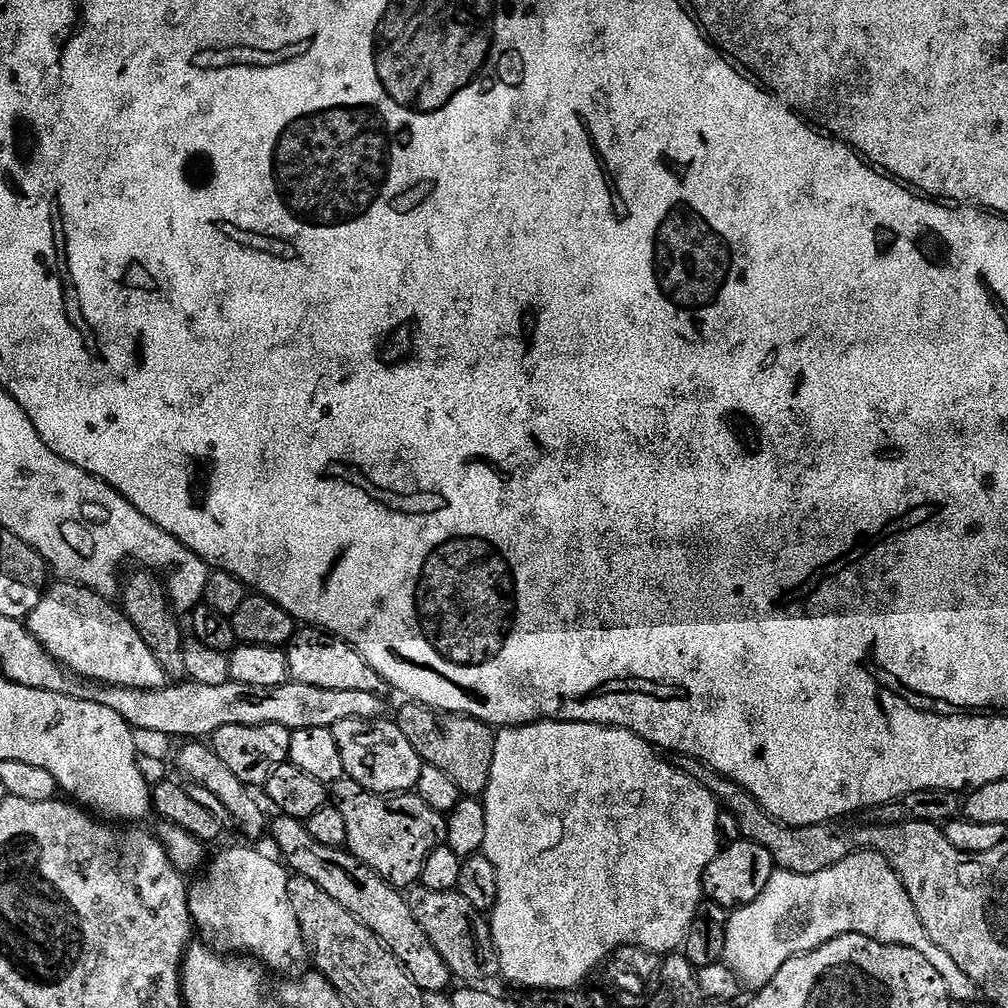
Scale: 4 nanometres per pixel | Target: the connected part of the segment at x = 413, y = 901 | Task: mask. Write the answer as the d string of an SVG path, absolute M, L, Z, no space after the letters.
M416 886L407 893L406 899L414 918L418 918L418 926L422 926L434 950L442 954L442 962L446 962L457 981L480 982L476 980L492 980L501 975L500 959L489 921L477 908L470 906L466 898L462 898L460 891L443 892Z

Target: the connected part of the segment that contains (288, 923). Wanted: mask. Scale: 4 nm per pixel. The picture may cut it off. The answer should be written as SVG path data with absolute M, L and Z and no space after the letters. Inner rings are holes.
M244 847L248 848L226 849L212 865L207 865L208 873L189 887L192 923L209 936L207 939L217 949L233 948L233 953L247 954L269 969L292 968L303 962L306 945L290 906L289 869L279 859L271 860L255 852L255 847Z

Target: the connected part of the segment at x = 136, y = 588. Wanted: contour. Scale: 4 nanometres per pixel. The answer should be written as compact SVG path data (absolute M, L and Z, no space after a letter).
M136 570L132 577L125 579L122 584L122 611L129 622L142 634L142 642L150 646L154 658L158 658L158 666L162 666L165 677L172 682L183 681L186 677L186 661L182 650L186 639L185 633L180 633L177 613L168 599L168 589L161 577L152 570Z

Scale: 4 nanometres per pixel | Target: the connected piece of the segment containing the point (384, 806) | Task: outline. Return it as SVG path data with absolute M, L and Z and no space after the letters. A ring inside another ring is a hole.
M345 778L330 785L330 800L346 822L347 851L370 866L370 870L378 873L387 884L415 885L422 874L422 866L426 866L426 858L447 841L445 813L430 810L430 806L412 792L379 796Z

